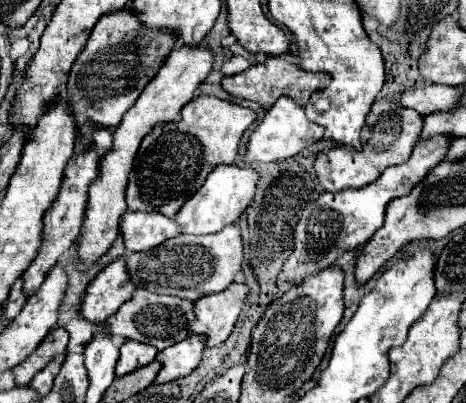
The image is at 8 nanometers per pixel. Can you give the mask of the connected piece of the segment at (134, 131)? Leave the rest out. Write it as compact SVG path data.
M207 44L199 46L177 46L167 56L165 64L159 68L157 76L143 88L141 96L137 98L137 104L123 116L121 124L115 128L113 134L113 148L103 156L99 176L89 188L89 210L85 212L81 238L79 238L79 268L87 270L97 258L101 258L119 232L119 220L127 210L125 204L125 188L127 188L127 176L133 166L133 156L137 154L137 148L145 134L149 134L149 128L157 122L169 122L177 120L181 108L195 96L203 80L213 70L213 52L207 48Z

